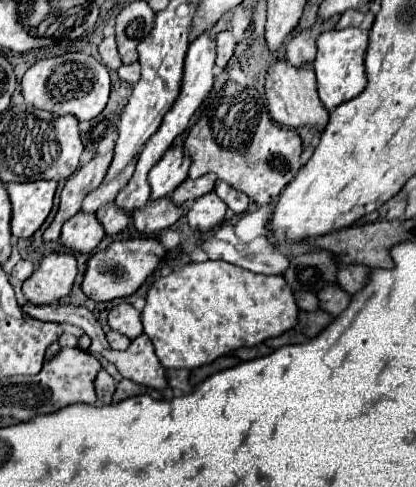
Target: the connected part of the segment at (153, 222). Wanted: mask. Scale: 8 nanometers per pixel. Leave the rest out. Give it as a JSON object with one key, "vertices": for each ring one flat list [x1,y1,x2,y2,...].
{"vertices":[[169,197,159,201,151,201,147,207,137,209,133,213,133,225,143,235,155,235,171,225,175,225,181,217,183,209,177,207]]}

